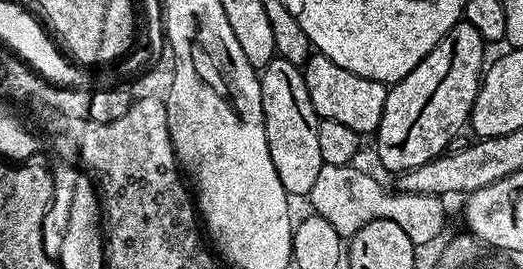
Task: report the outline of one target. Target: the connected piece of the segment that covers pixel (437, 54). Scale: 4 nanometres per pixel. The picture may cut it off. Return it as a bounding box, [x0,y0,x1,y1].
[374,22,486,173]

